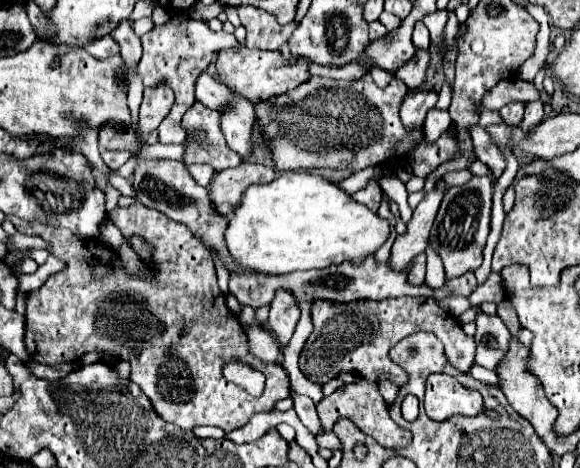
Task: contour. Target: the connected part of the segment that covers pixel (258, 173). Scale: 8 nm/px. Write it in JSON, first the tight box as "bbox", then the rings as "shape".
{"bbox":[211,162,275,216],"shape":[[[241,162],[237,168],[229,168],[219,172],[211,184],[211,200],[215,202],[215,208],[231,216],[233,210],[241,204],[243,192],[251,184],[267,184],[275,178],[275,170],[265,166],[265,164],[251,164],[251,162]]]}

